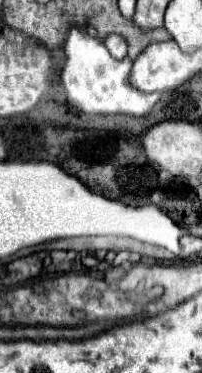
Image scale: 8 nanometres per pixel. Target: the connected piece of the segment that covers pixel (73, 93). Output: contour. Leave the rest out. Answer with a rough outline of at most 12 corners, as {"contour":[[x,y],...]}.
{"contour":[[85,27],[65,41],[67,103],[89,115],[147,115],[159,93],[129,83]]}

